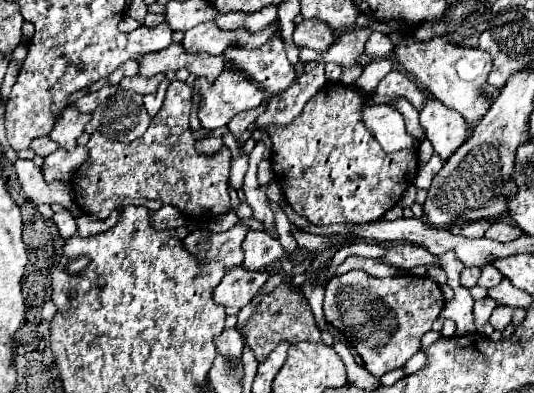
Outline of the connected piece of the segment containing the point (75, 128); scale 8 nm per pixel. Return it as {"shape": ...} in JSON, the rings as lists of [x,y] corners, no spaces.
{"shape":[[[69,105],[63,115],[59,117],[53,133],[49,133],[49,137],[53,141],[57,141],[63,149],[73,151],[77,147],[77,137],[85,131],[85,125],[89,123],[91,113],[79,113],[75,105]]]}

